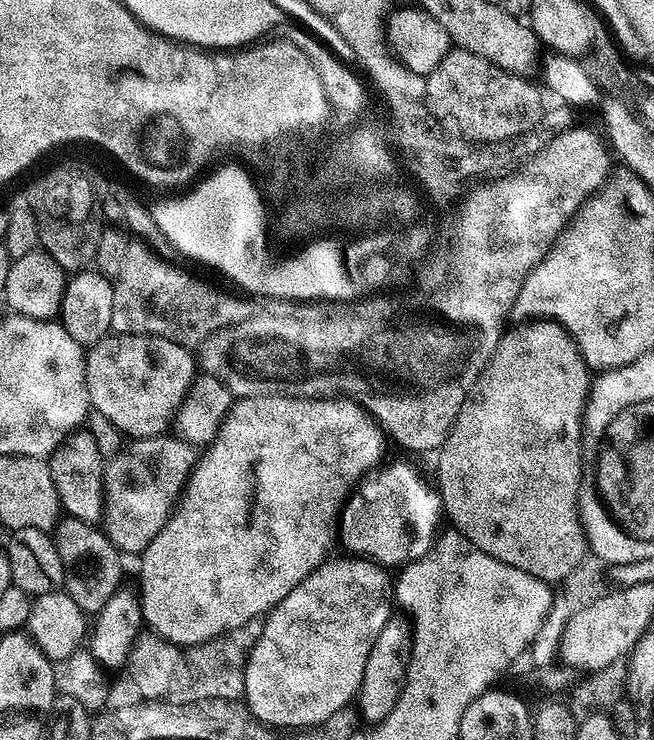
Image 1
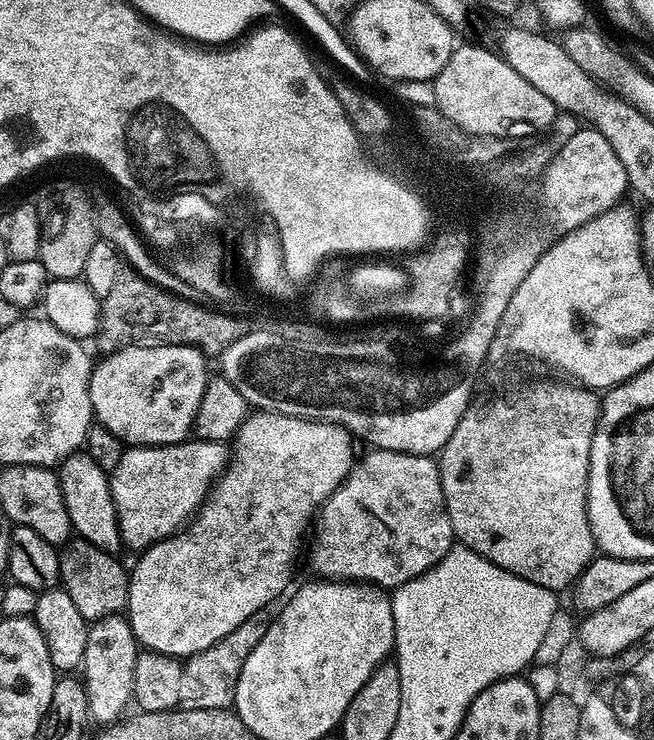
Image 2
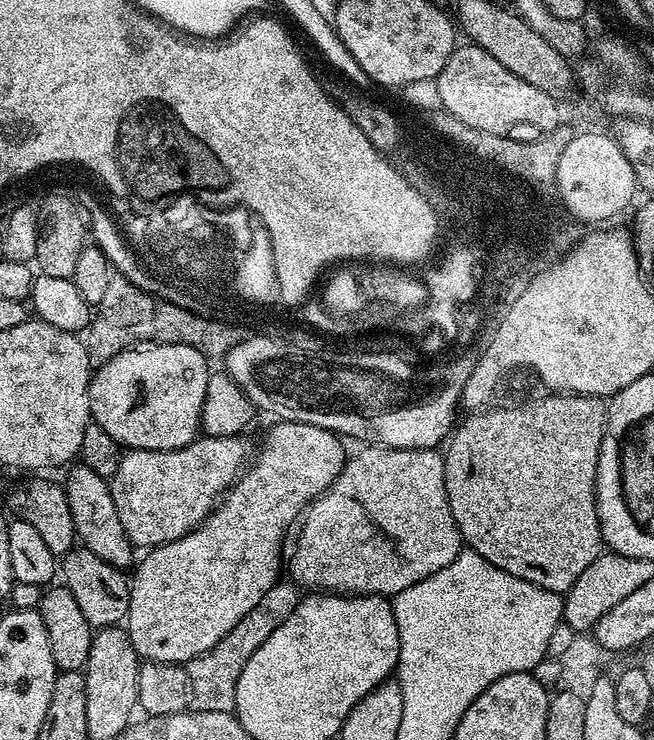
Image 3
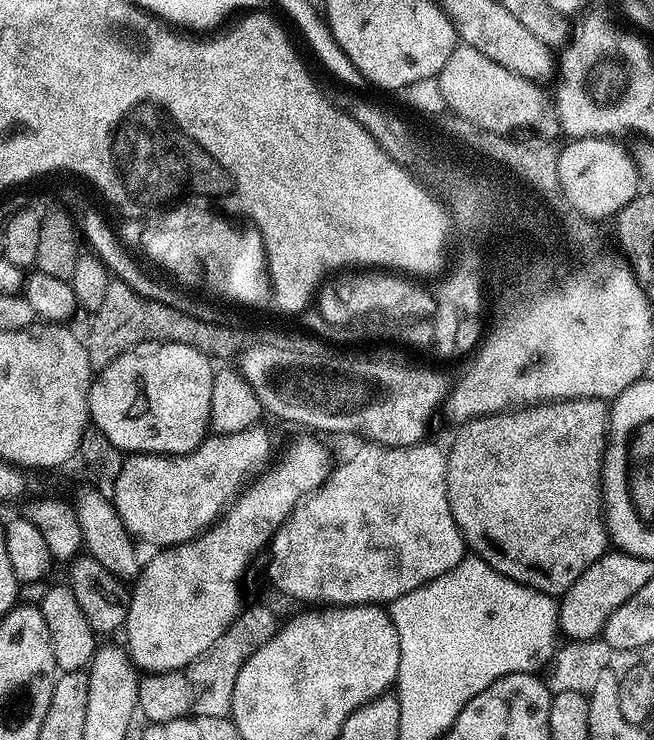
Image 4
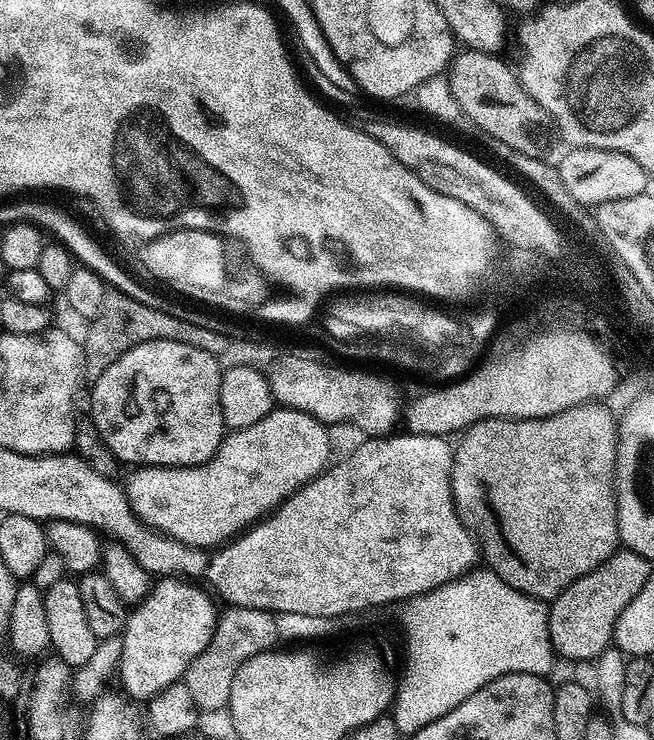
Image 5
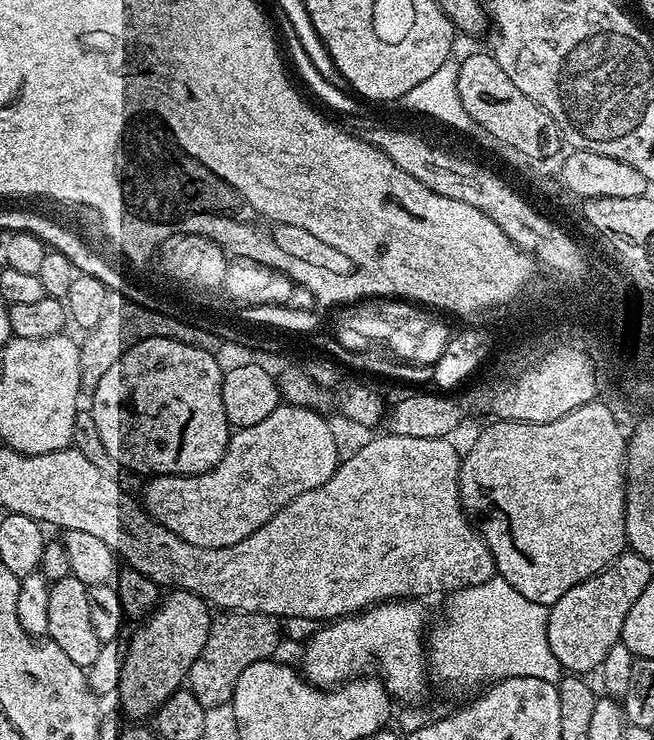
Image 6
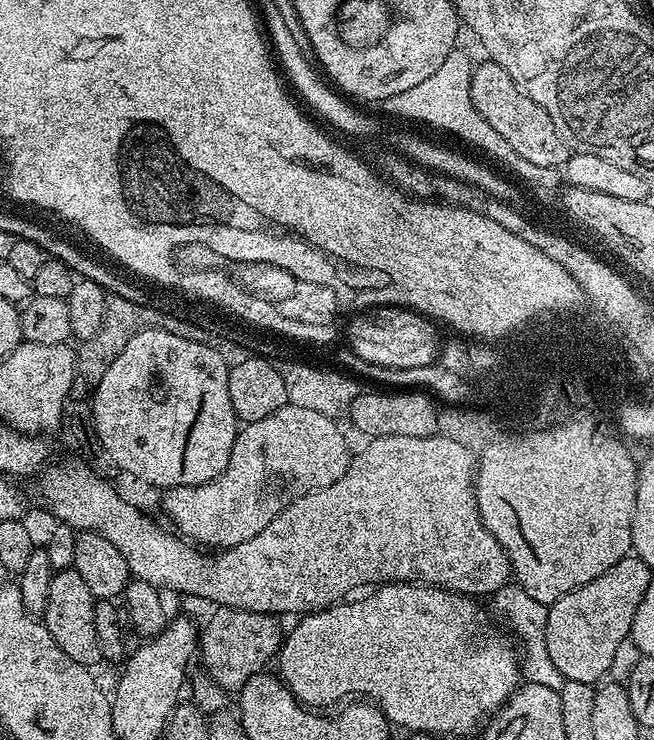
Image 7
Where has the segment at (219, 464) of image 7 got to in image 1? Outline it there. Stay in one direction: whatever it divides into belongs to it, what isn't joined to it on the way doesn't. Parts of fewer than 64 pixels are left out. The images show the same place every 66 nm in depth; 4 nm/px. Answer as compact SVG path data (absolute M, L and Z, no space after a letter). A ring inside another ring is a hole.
M109 334L97 344L91 345L87 349L84 369L86 370L86 390L88 391L88 403L91 411L102 414L102 418L106 418L120 433L132 440L149 440L152 436L165 435L169 431L170 425L175 421L176 412L182 406L186 394L191 390L192 381L198 375L197 361L189 349L183 348L181 344L175 344L166 338L158 338L157 336L121 336L119 334Z

